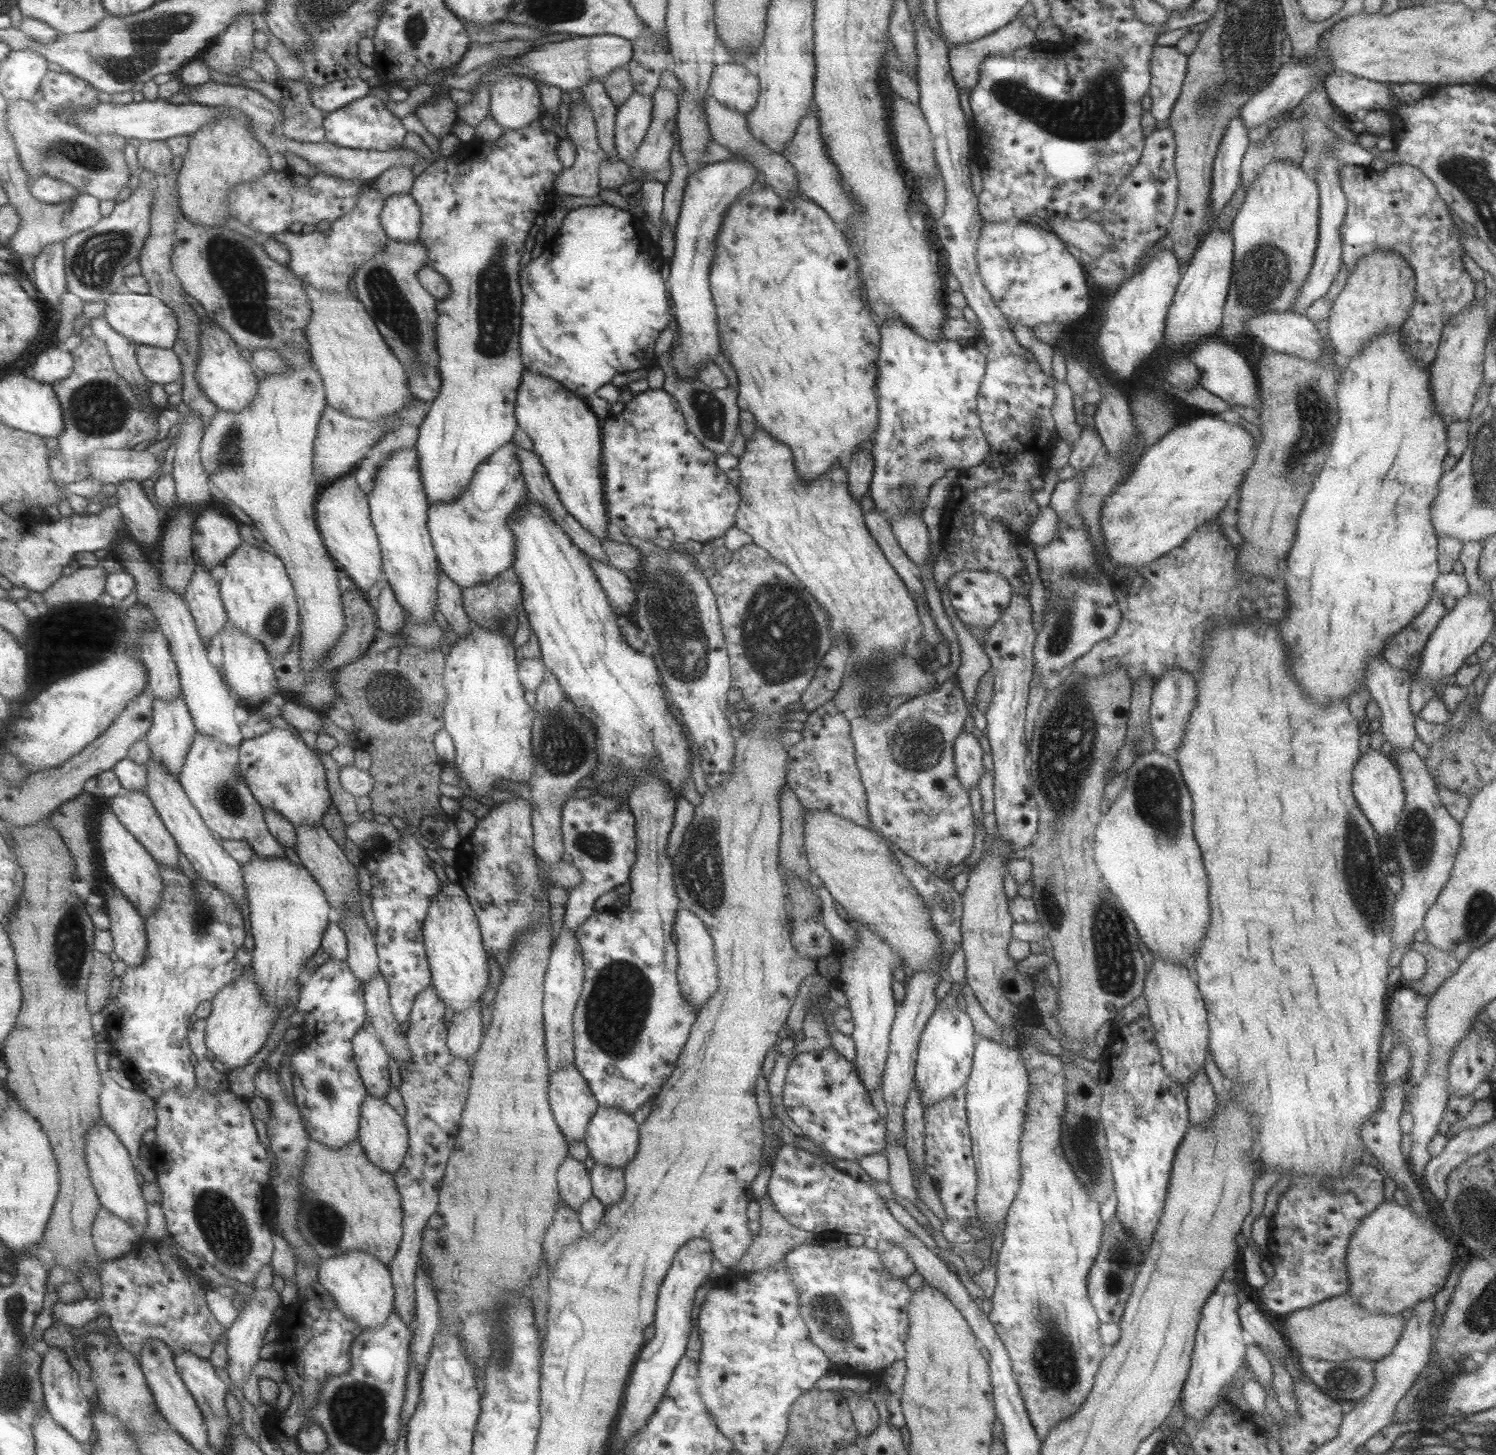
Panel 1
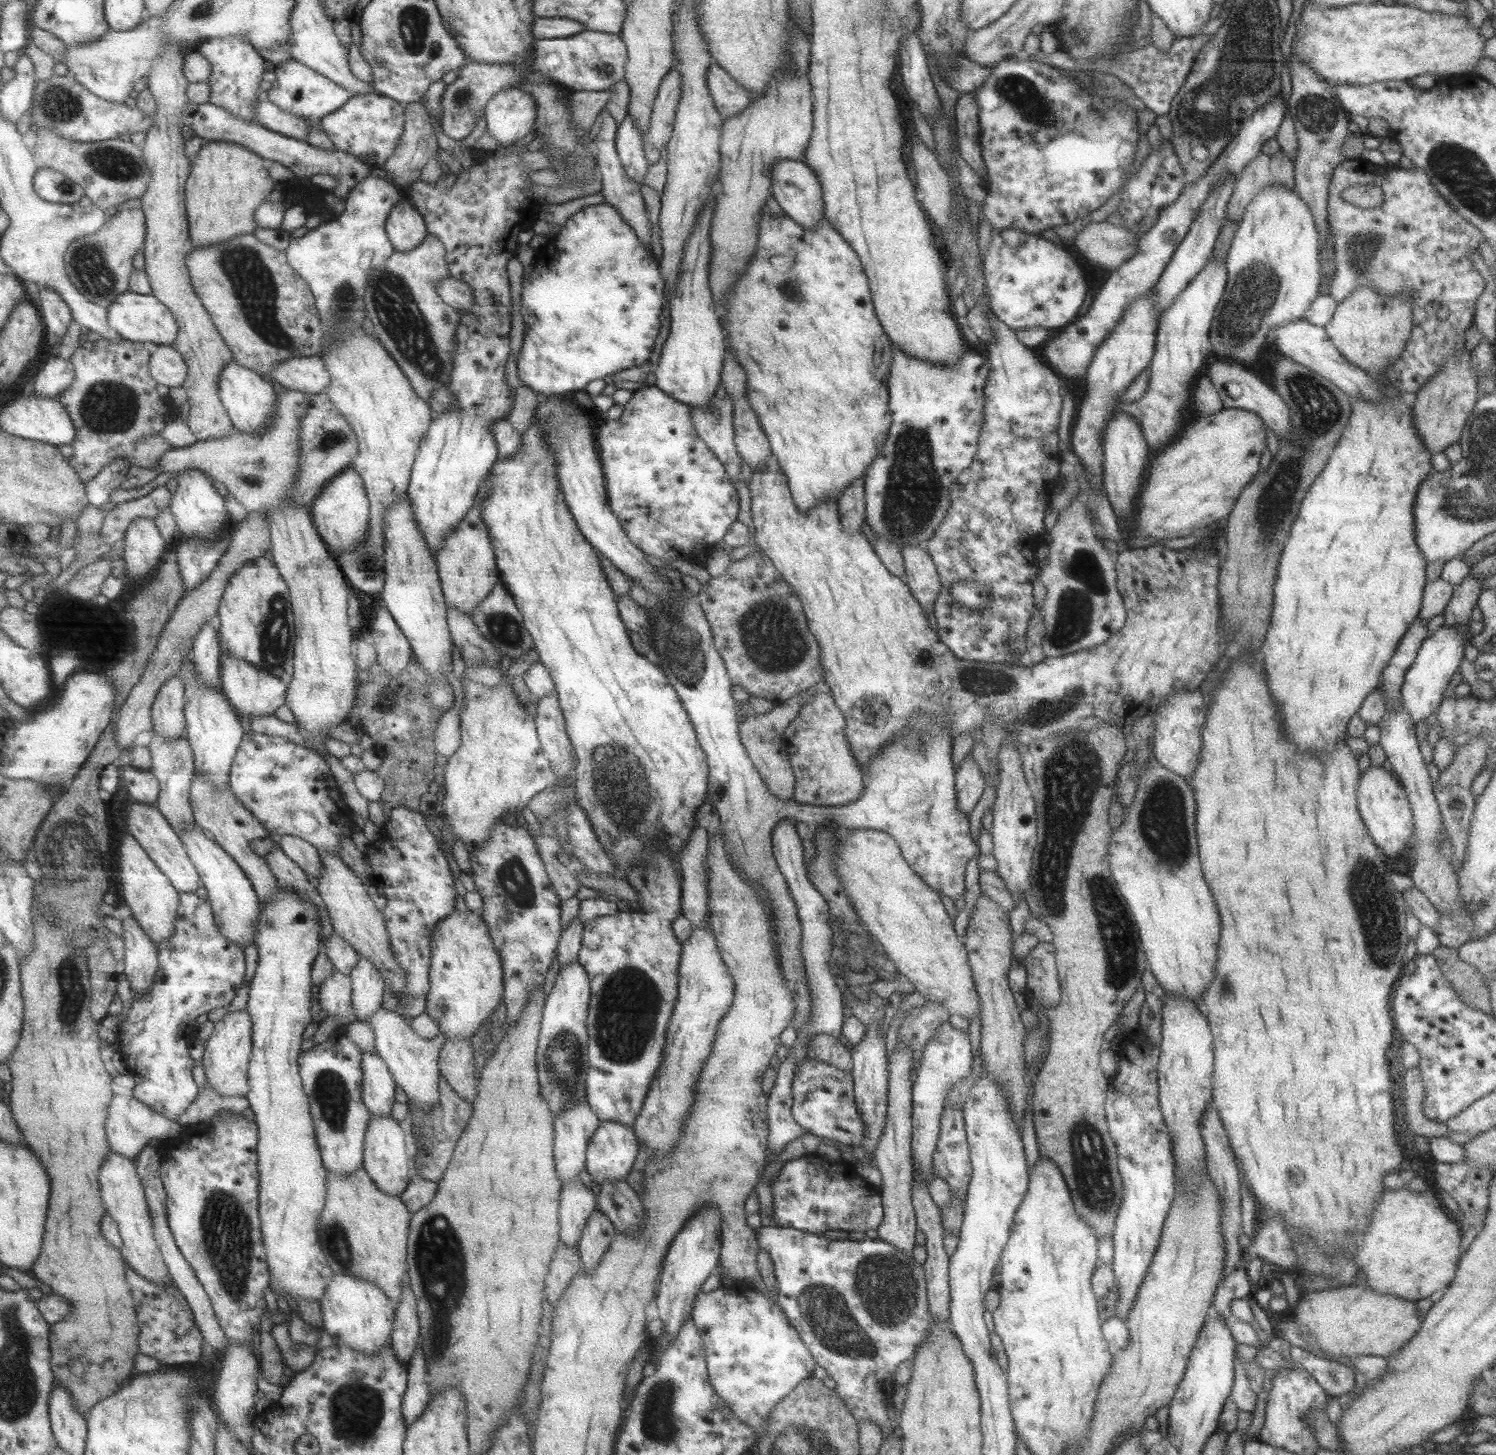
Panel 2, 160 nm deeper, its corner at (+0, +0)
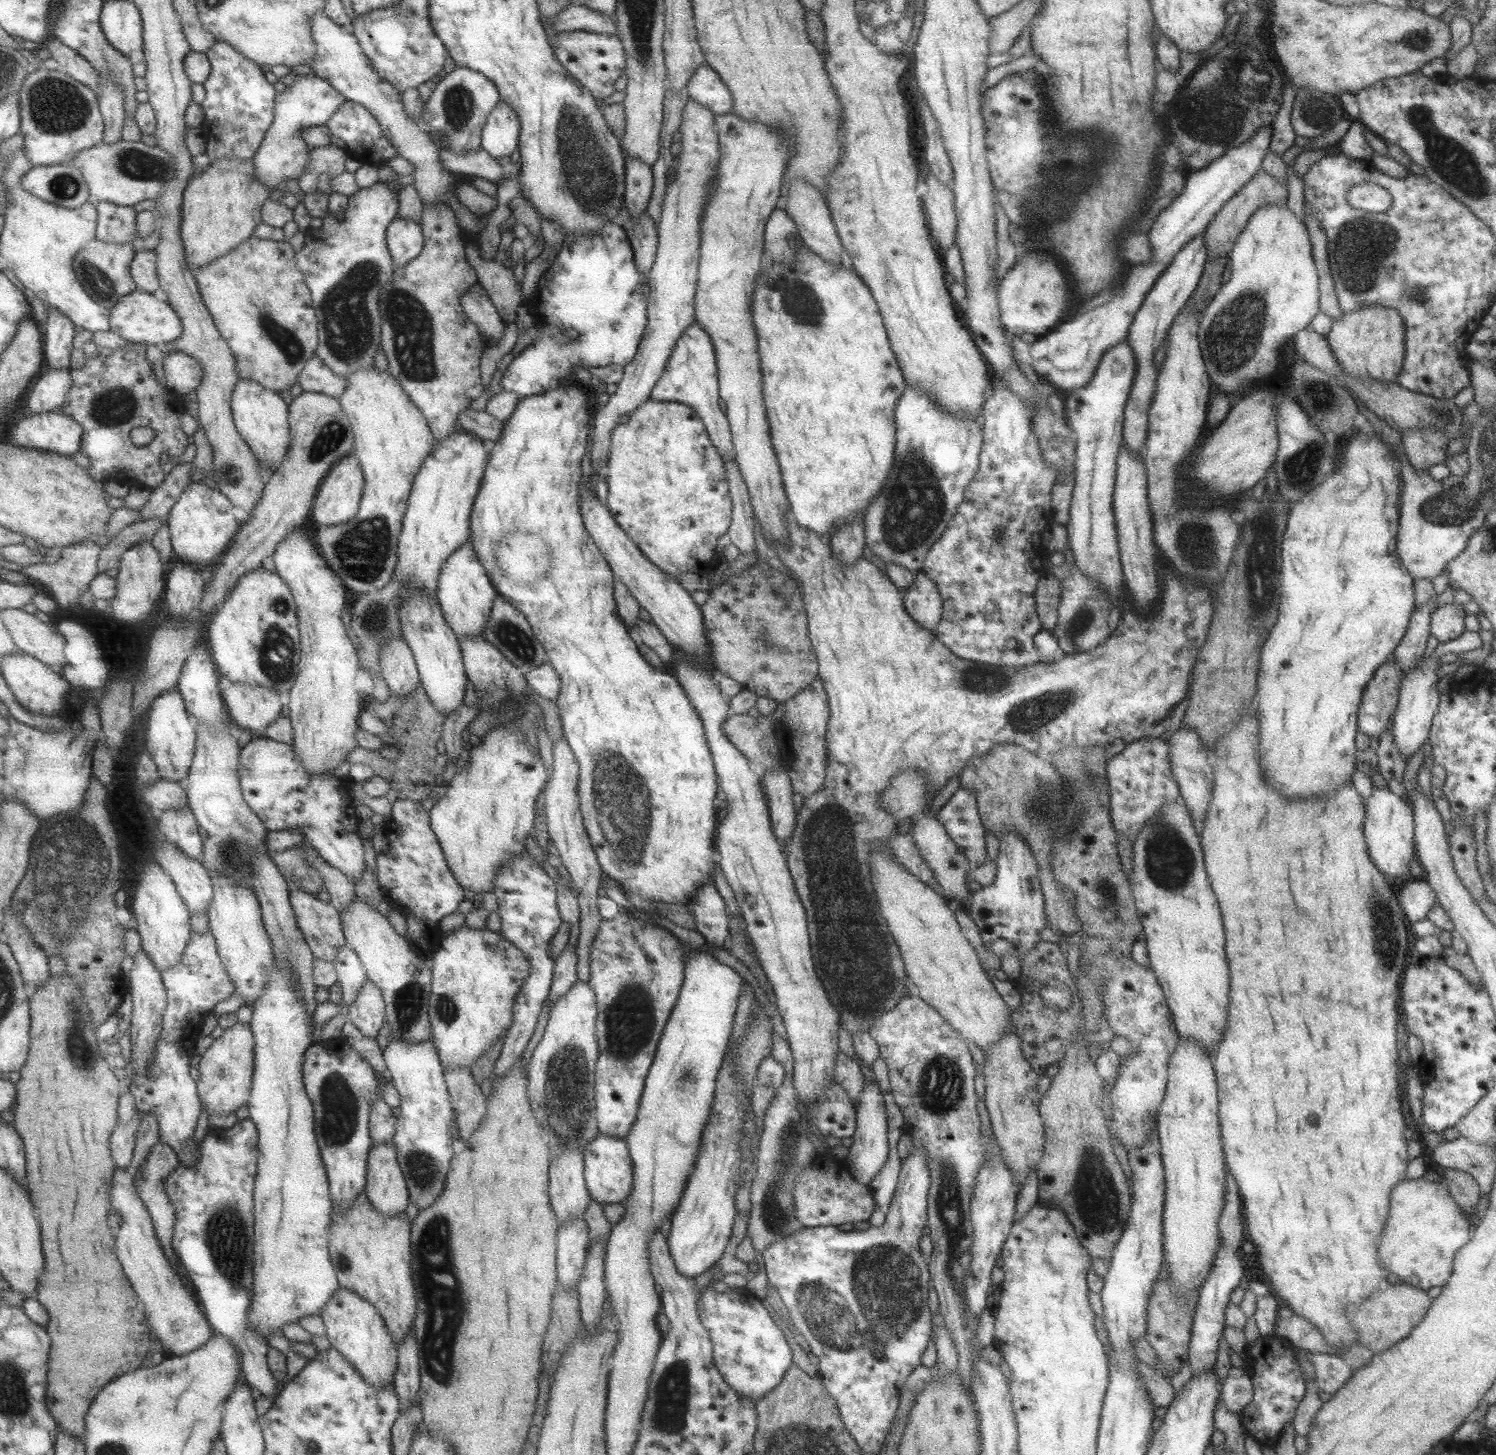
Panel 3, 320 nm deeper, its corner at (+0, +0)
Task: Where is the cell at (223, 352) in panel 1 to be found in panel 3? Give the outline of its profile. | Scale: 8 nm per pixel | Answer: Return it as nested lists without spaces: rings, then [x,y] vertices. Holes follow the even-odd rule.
[[[240,378],[232,404],[238,432],[242,434],[257,462],[275,472],[291,444],[288,398],[263,388],[258,381]]]

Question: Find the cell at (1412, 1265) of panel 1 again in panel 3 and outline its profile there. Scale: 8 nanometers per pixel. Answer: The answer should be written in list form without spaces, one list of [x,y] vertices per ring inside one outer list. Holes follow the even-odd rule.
[[[1425,1177],[1403,1179],[1389,1194],[1389,1212],[1381,1231],[1378,1244],[1378,1259],[1385,1271],[1403,1279],[1410,1287],[1425,1289],[1442,1287],[1450,1277],[1455,1253],[1470,1240],[1473,1226],[1466,1212],[1451,1198],[1445,1182],[1433,1182]]]

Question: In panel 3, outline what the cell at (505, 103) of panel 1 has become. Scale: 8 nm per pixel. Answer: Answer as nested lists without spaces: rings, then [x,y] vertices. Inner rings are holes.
[[[499,101],[487,115],[480,134],[480,148],[489,156],[509,157],[517,148],[519,121],[508,104]]]

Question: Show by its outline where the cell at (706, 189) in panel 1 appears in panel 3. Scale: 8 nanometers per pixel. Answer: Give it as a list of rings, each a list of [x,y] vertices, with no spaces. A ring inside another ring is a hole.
[[[692,322],[677,339],[671,354],[665,363],[661,376],[651,389],[650,398],[659,402],[679,402],[699,415],[711,444],[723,461],[733,459],[732,439],[726,415],[719,410],[718,376],[713,345],[696,322]]]

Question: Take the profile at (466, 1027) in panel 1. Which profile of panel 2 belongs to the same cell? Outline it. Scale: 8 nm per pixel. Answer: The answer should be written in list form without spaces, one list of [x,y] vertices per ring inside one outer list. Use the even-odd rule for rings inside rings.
[[[470,1038],[446,1040],[438,1054],[438,1069],[461,1098],[473,1102],[476,1097],[478,1081],[473,1077],[474,1060]]]

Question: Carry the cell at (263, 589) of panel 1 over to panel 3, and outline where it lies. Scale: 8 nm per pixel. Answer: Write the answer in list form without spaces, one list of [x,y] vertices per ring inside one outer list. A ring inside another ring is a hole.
[[[263,567],[240,578],[229,598],[207,626],[210,650],[223,677],[235,683],[288,692],[300,659],[296,604],[286,581]]]

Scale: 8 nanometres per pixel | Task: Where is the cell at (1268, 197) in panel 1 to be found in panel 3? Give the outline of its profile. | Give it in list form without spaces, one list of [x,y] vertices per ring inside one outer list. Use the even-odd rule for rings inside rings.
[[[1268,204],[1256,210],[1236,238],[1228,254],[1230,277],[1208,302],[1199,319],[1196,335],[1205,372],[1214,389],[1231,395],[1248,393],[1259,380],[1267,380],[1279,364],[1279,352],[1292,336],[1308,328],[1318,311],[1318,274],[1308,232],[1286,205]]]

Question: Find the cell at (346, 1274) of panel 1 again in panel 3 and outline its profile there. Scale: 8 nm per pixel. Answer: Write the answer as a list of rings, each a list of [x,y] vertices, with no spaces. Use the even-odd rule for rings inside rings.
[[[338,1288],[318,1314],[326,1328],[330,1346],[362,1376],[373,1389],[383,1389],[393,1381],[397,1369],[397,1346],[387,1332],[382,1316],[354,1292]]]

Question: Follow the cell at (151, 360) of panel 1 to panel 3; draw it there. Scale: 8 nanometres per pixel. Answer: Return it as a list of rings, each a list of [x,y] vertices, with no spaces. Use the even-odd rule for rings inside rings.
[[[176,349],[166,358],[165,372],[169,389],[183,396],[195,393],[203,384],[206,370],[194,356]]]

